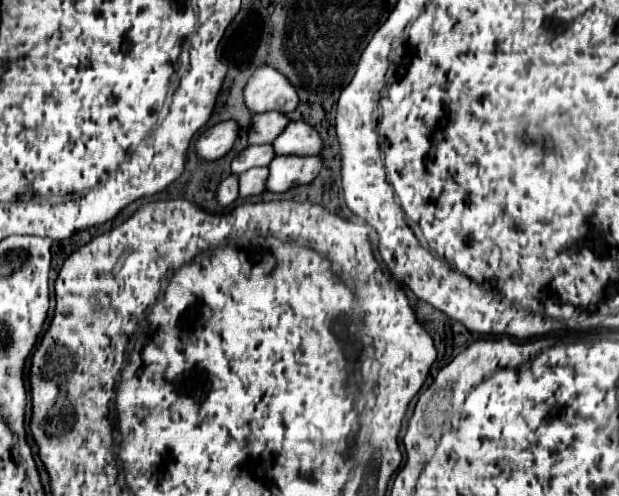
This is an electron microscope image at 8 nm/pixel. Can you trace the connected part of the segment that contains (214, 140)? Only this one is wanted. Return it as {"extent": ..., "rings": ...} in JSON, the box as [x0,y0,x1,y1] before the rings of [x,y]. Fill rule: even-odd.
{"extent":[194,120,238,162],"rings":[[[234,120],[220,122],[208,128],[204,134],[200,134],[200,138],[196,140],[194,152],[200,160],[206,160],[206,162],[218,160],[232,148],[236,134],[238,134],[238,124]]]}

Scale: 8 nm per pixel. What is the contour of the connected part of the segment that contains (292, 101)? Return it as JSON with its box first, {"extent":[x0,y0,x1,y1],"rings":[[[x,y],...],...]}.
{"extent":[242,64,298,114],"rings":[[[260,64],[252,72],[250,80],[242,90],[242,96],[244,96],[244,106],[252,114],[270,110],[288,114],[296,108],[298,102],[296,90],[288,82],[288,78],[268,64]]]}

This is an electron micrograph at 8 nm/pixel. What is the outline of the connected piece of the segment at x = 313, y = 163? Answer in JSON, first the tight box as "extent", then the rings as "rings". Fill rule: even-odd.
{"extent":[266,156,320,192],"rings":[[[276,156],[268,166],[266,190],[286,192],[298,184],[310,184],[320,172],[320,156],[296,158],[296,156]]]}

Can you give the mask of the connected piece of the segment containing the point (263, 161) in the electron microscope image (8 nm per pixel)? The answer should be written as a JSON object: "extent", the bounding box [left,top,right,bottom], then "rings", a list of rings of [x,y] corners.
{"extent":[232,144,274,174],"rings":[[[270,144],[248,146],[232,160],[232,174],[240,174],[242,170],[248,170],[248,168],[254,168],[254,166],[268,166],[268,162],[272,158],[274,158],[274,154],[272,154]]]}

